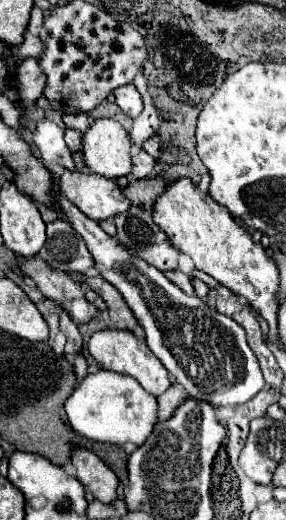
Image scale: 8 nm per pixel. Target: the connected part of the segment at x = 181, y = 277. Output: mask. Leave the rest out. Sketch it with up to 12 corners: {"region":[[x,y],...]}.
{"region":[[180,270],[164,272],[184,294],[194,294],[190,276]]}

